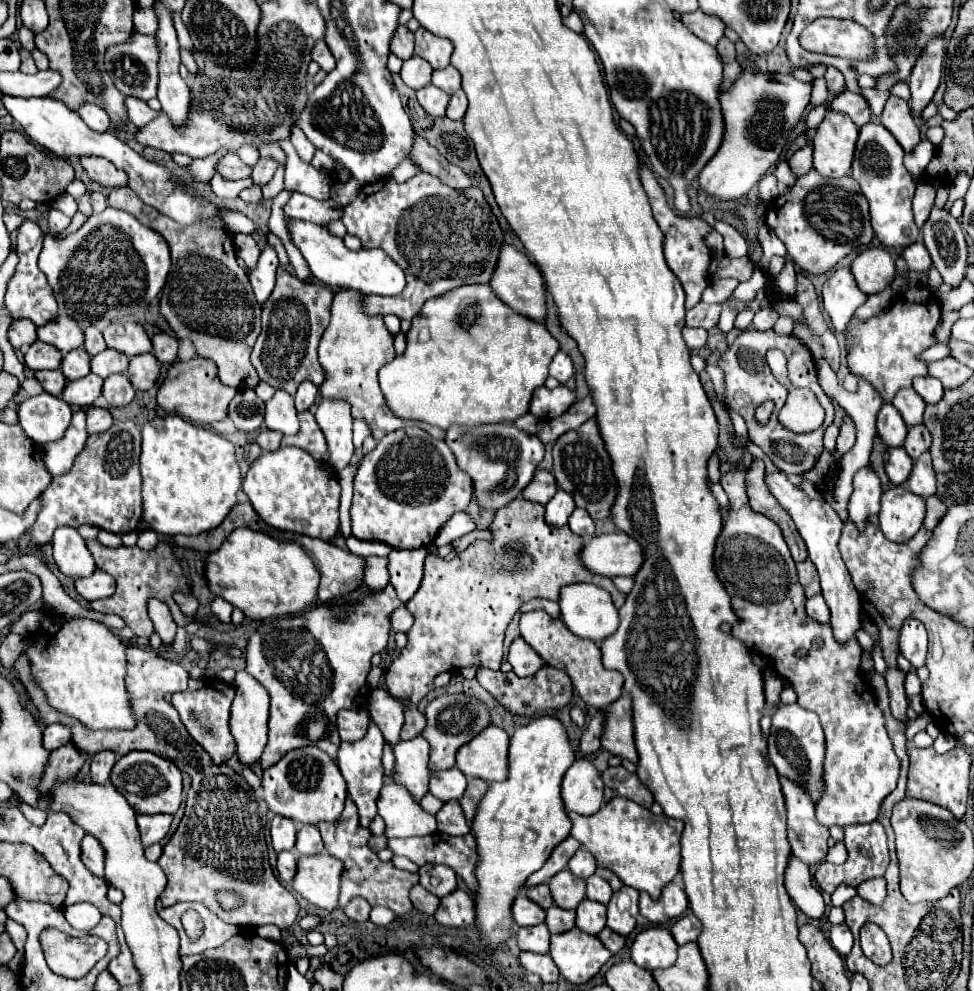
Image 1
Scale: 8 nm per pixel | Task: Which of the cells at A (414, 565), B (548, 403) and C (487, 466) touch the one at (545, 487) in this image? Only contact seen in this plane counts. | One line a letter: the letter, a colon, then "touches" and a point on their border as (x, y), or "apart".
A: apart
B: apart
C: touches (529, 482)

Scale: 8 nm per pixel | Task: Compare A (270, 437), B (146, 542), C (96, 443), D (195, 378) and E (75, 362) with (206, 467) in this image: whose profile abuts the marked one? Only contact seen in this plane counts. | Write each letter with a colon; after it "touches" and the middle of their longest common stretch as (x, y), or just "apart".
A: apart
B: touches (156, 532)
C: touches (140, 473)
D: touches (195, 423)
E: apart

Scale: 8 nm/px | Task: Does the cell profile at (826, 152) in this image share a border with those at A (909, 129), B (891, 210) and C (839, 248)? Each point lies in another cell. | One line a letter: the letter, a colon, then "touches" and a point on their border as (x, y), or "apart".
A: apart
B: touches (854, 150)
C: touches (829, 176)

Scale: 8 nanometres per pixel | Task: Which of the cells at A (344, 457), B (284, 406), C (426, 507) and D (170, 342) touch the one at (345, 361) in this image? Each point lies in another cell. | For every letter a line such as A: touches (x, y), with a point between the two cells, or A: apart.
A: touches (342, 400)
B: apart
C: touches (395, 430)
D: apart

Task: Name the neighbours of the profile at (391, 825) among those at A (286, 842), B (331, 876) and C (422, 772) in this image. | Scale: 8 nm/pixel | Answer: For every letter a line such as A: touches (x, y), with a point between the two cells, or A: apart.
A: apart
B: apart
C: touches (406, 790)

